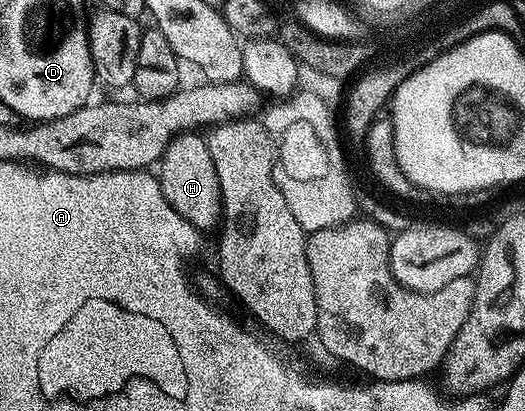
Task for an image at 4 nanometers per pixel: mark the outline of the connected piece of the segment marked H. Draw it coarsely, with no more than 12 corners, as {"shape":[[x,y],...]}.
{"shape":[[198,131],[177,133],[156,176],[199,231],[222,219],[216,163]]}

